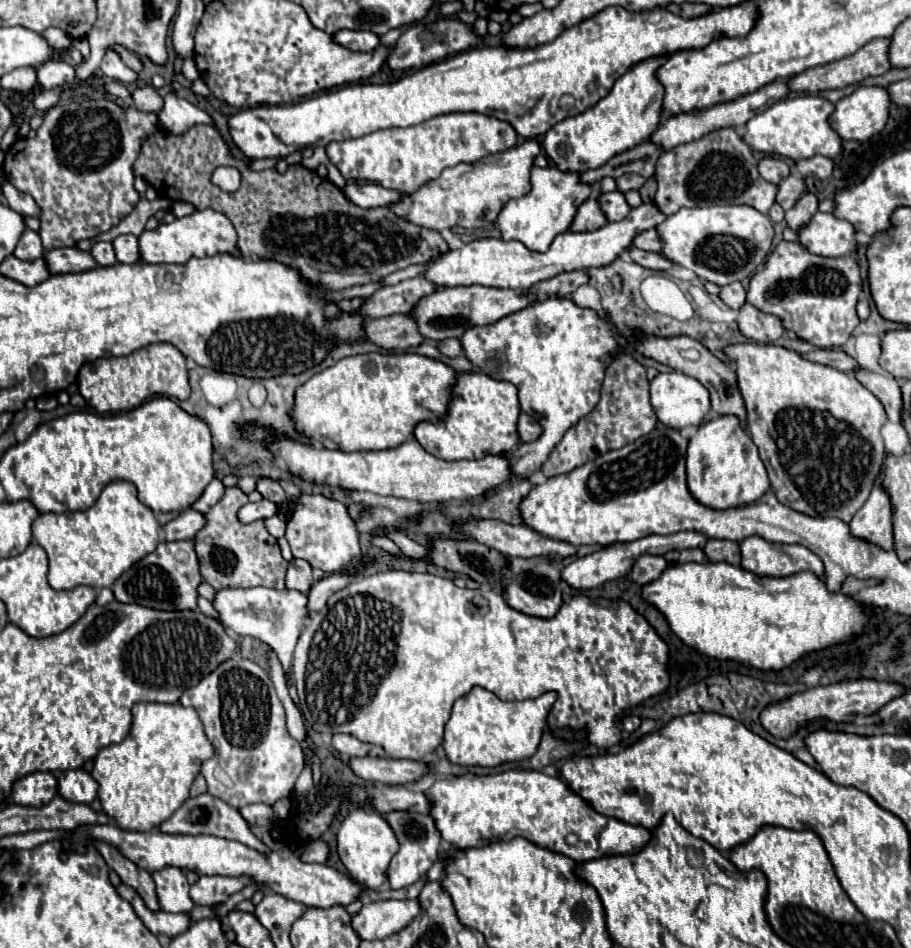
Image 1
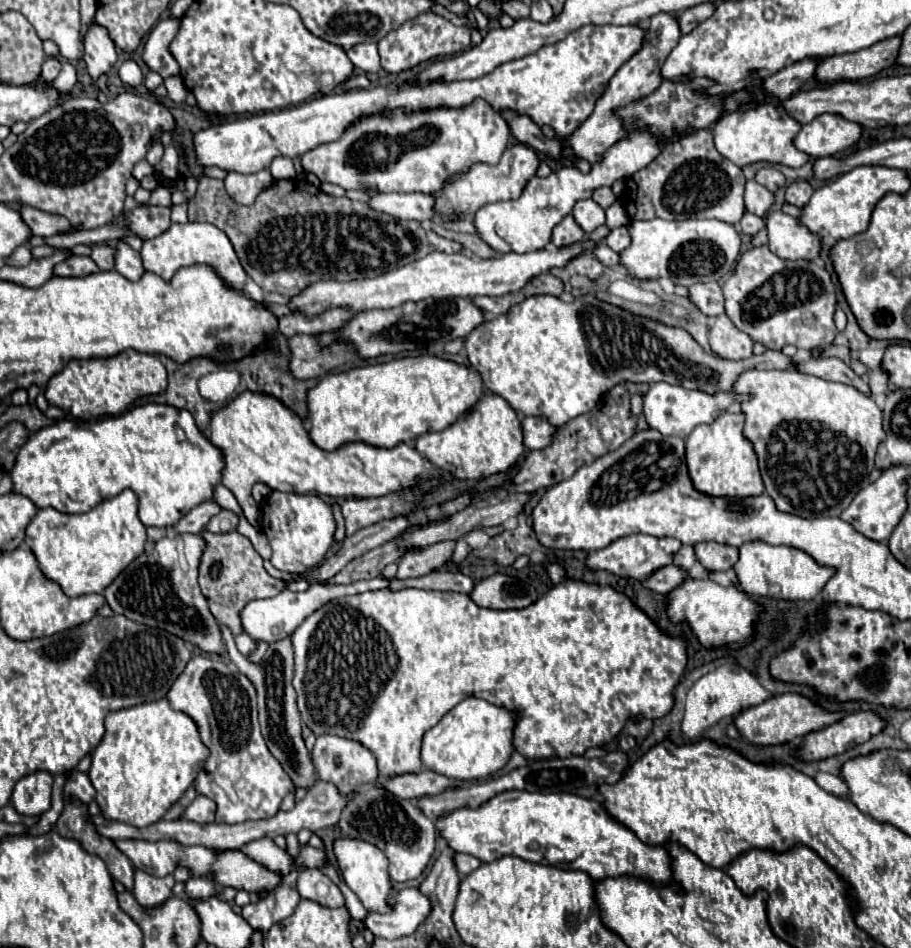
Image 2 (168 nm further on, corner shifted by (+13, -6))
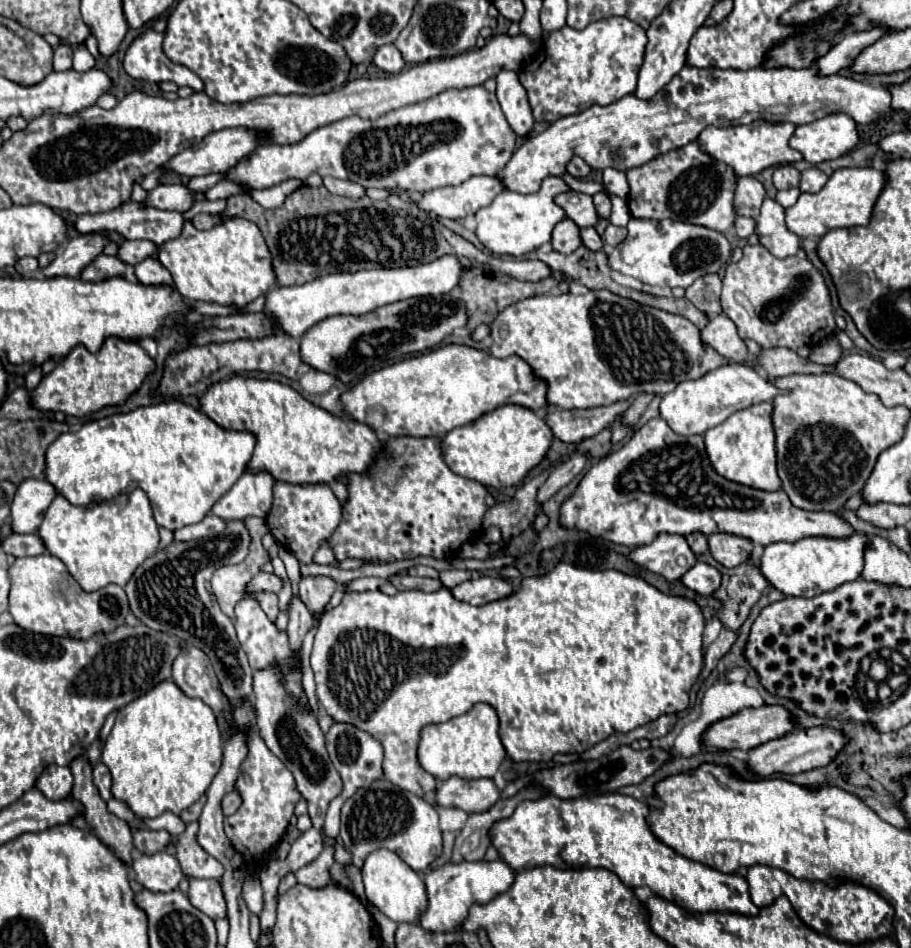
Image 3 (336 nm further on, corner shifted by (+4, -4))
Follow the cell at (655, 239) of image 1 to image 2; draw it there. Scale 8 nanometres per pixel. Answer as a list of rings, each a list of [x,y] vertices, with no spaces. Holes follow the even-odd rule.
[[[617,227],[617,229],[611,229],[609,235],[605,237],[605,245],[609,245],[613,251],[621,251],[625,249],[625,245],[629,245],[629,231],[627,227]]]

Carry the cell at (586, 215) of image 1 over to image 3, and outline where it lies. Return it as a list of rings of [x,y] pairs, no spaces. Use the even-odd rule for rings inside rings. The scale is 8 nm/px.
[[[562,219],[552,233],[552,247],[560,253],[570,253],[582,245],[582,237],[578,235],[580,227],[572,219]]]

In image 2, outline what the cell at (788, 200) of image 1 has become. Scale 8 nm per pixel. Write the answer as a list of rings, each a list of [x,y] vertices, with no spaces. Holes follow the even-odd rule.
[[[747,181],[745,185],[745,209],[749,213],[755,213],[757,217],[765,217],[771,203],[773,203],[773,193],[759,185],[757,181]]]

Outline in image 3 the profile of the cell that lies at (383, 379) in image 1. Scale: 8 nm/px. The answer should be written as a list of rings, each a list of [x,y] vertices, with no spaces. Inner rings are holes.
[[[446,345],[416,357],[402,359],[398,363],[392,363],[388,367],[382,367],[364,379],[360,379],[354,387],[344,391],[340,395],[344,413],[360,423],[370,425],[376,433],[380,435],[390,435],[390,437],[444,437],[444,433],[462,427],[480,415],[506,405],[506,403],[516,403],[524,405],[528,409],[540,409],[548,407],[546,403],[546,385],[532,375],[532,369],[516,355],[506,357],[506,359],[496,359],[486,351],[476,351],[472,347],[464,345]]]

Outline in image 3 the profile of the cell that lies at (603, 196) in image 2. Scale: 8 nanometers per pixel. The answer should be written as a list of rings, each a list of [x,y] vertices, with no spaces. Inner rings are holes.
[[[600,191],[594,195],[594,205],[596,205],[596,211],[608,219],[610,217],[610,209],[612,209],[612,199],[610,199],[610,193],[608,191]]]

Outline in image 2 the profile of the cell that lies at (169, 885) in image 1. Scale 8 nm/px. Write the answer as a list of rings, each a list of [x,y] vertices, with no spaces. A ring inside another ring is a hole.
[[[135,869],[133,879],[135,879],[133,895],[143,907],[155,907],[155,905],[163,903],[167,897],[171,897],[171,889],[175,883],[173,875],[153,877],[141,869]]]

